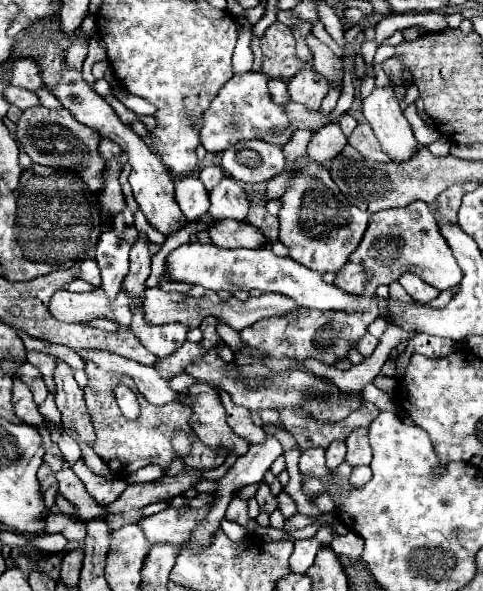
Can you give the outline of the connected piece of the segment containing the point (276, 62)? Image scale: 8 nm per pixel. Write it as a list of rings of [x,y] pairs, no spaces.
[[[273,23],[265,31],[261,37],[261,47],[265,55],[261,71],[267,77],[291,79],[293,73],[297,73],[301,67],[301,61],[295,59],[295,37],[283,23]]]

